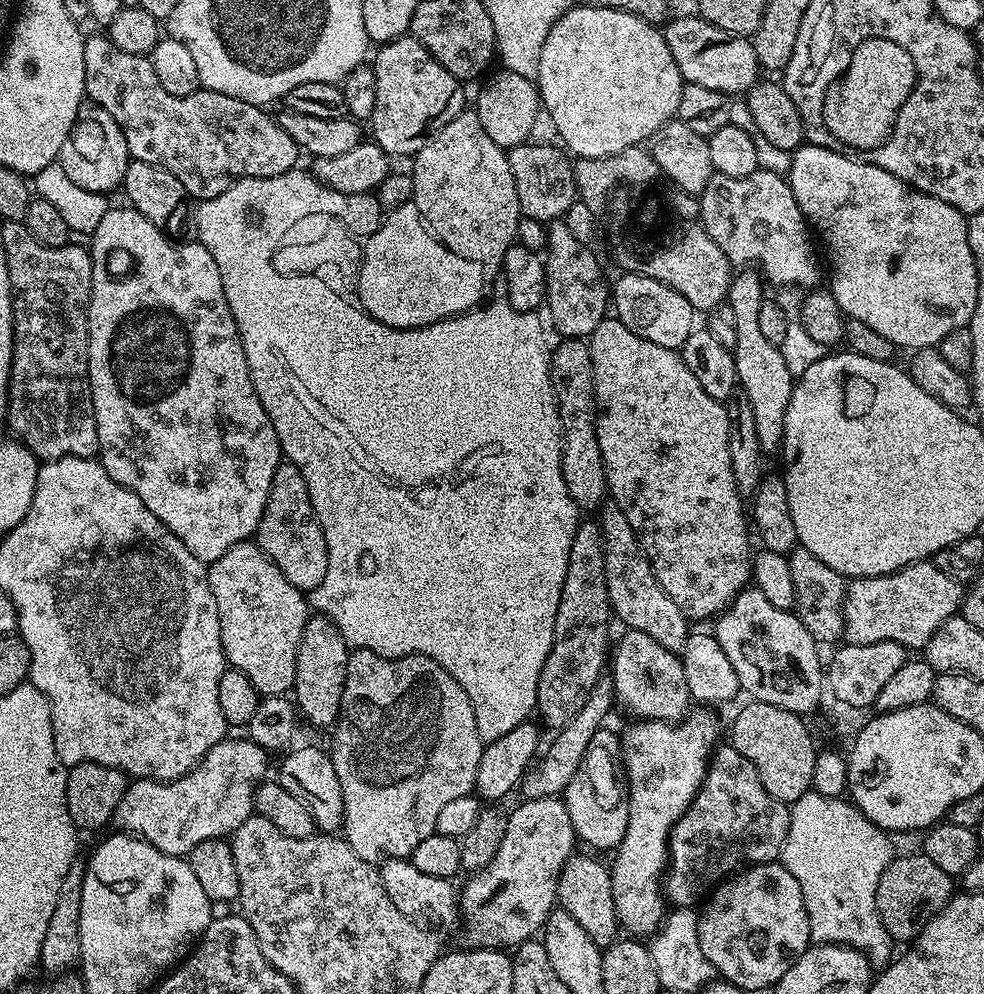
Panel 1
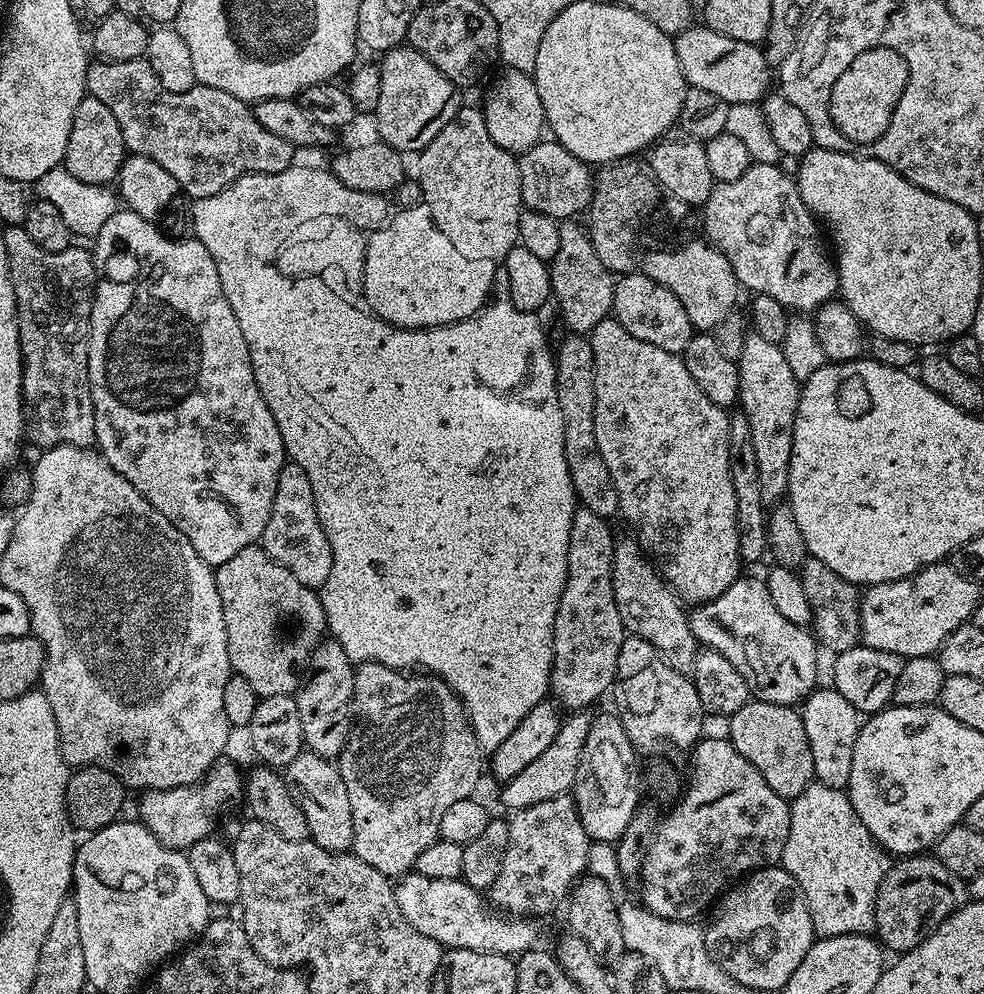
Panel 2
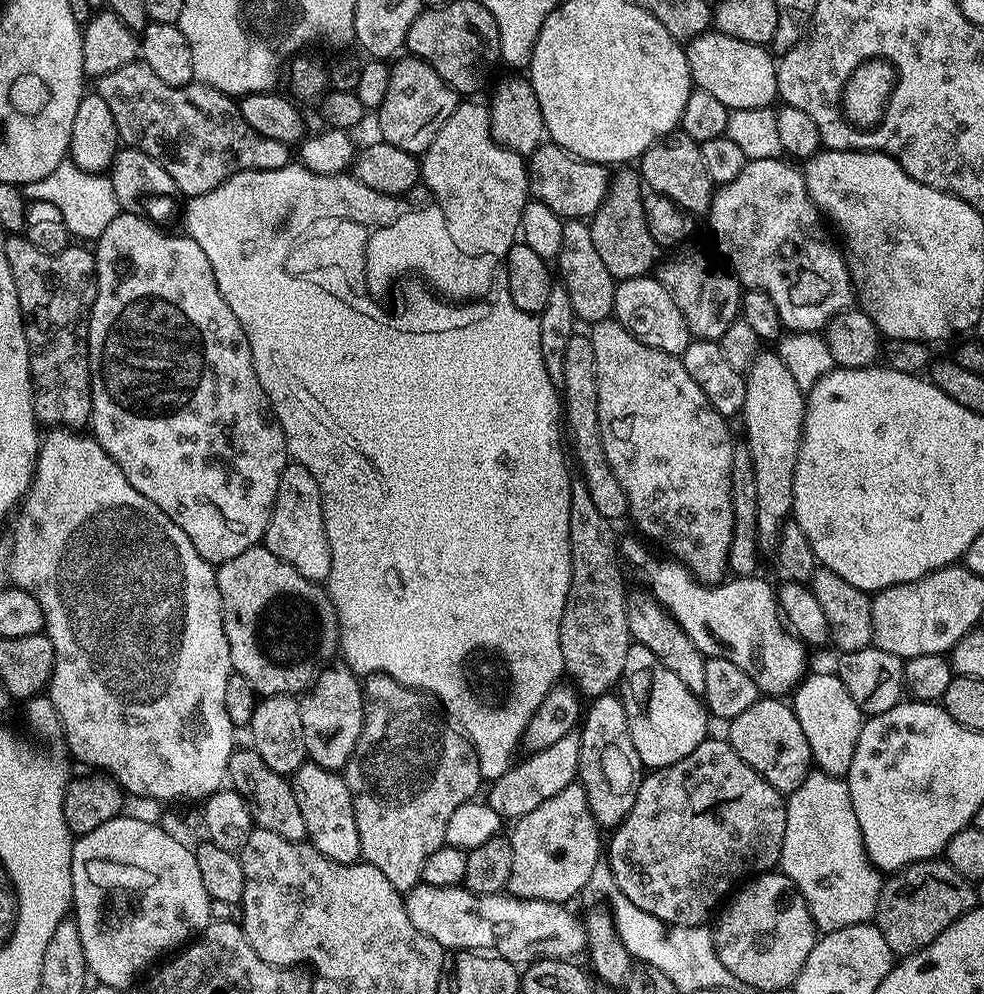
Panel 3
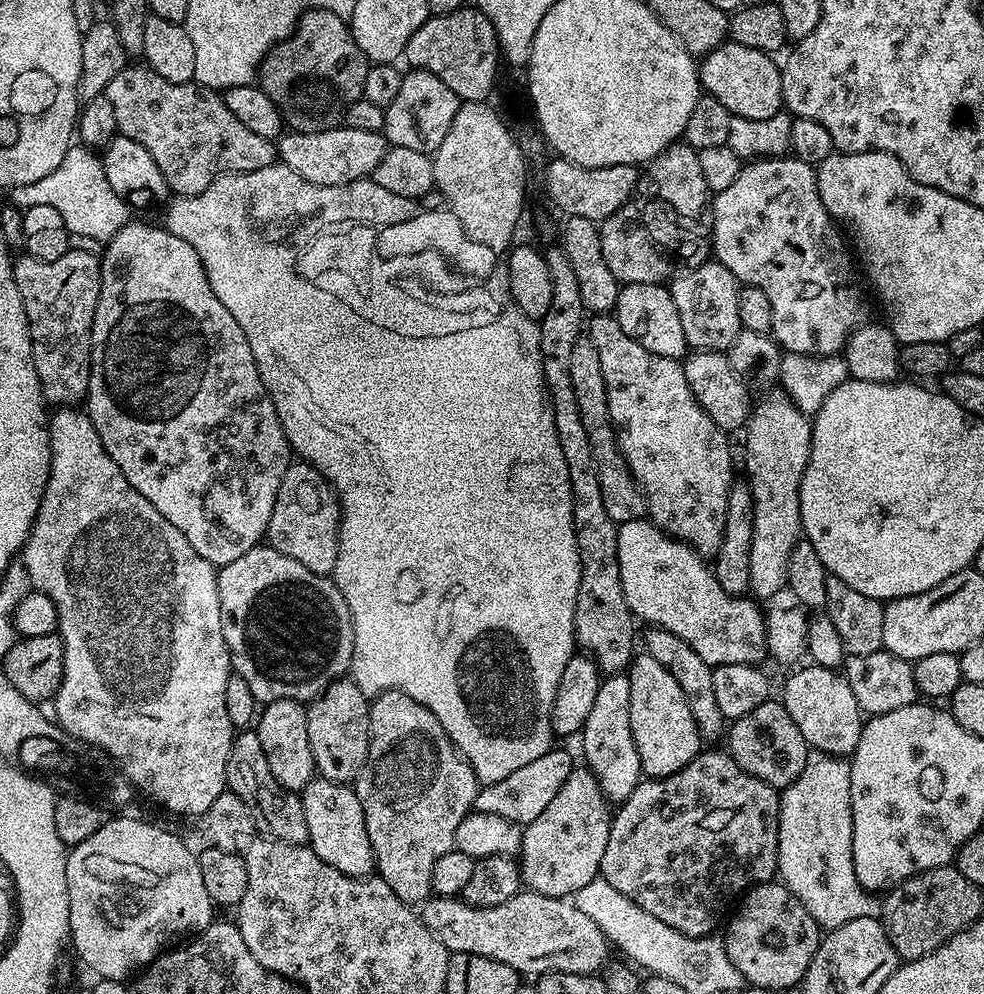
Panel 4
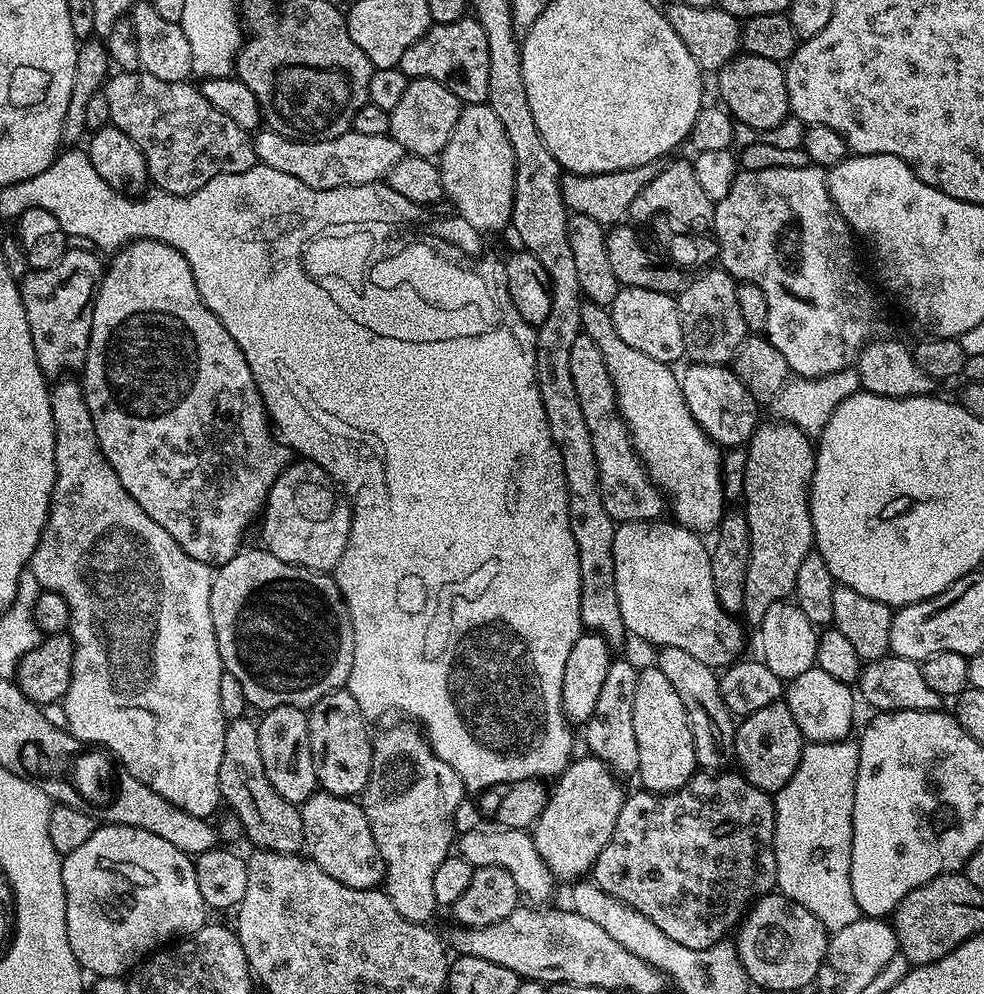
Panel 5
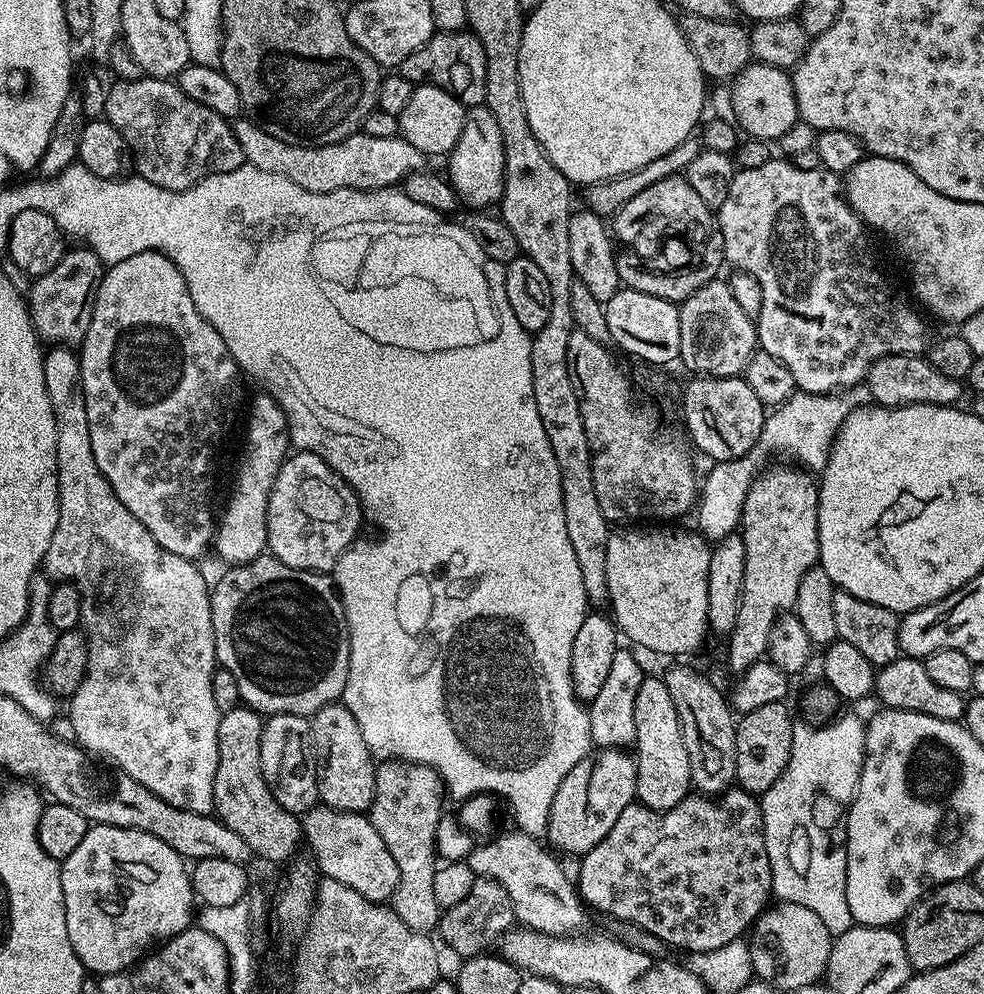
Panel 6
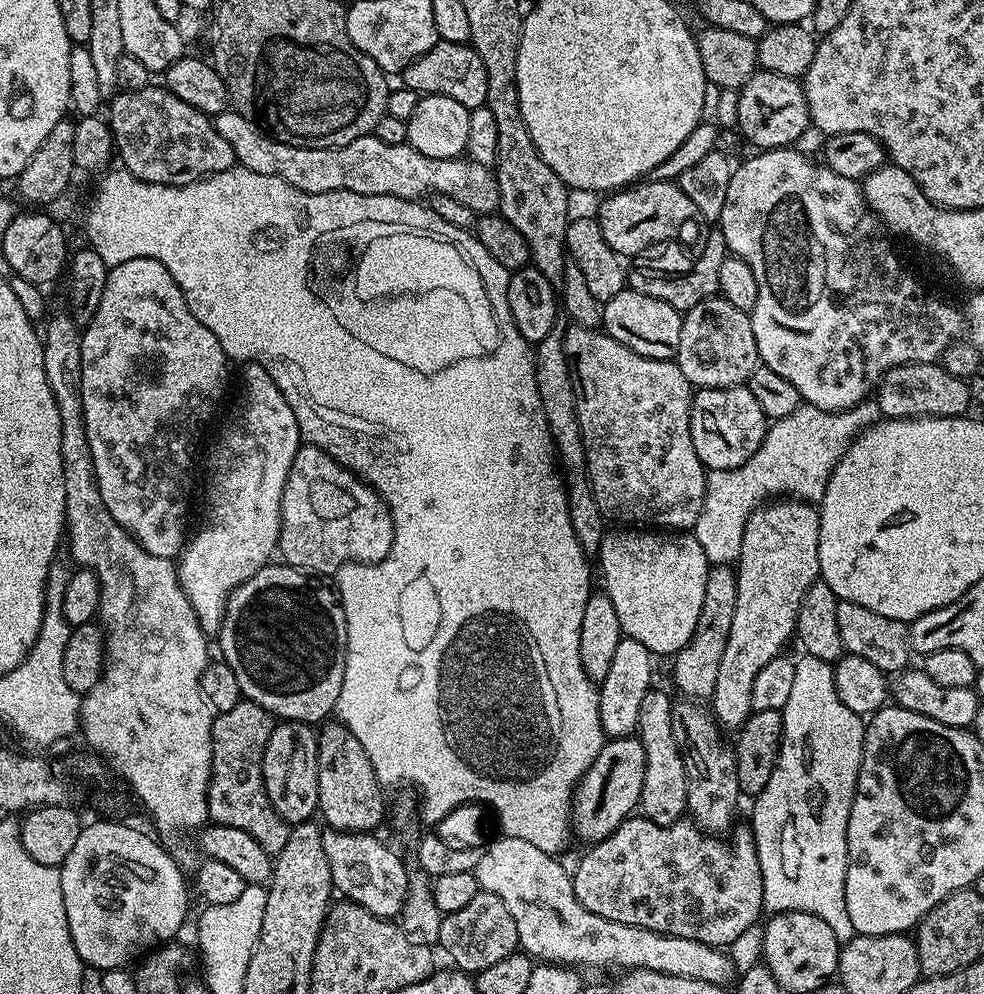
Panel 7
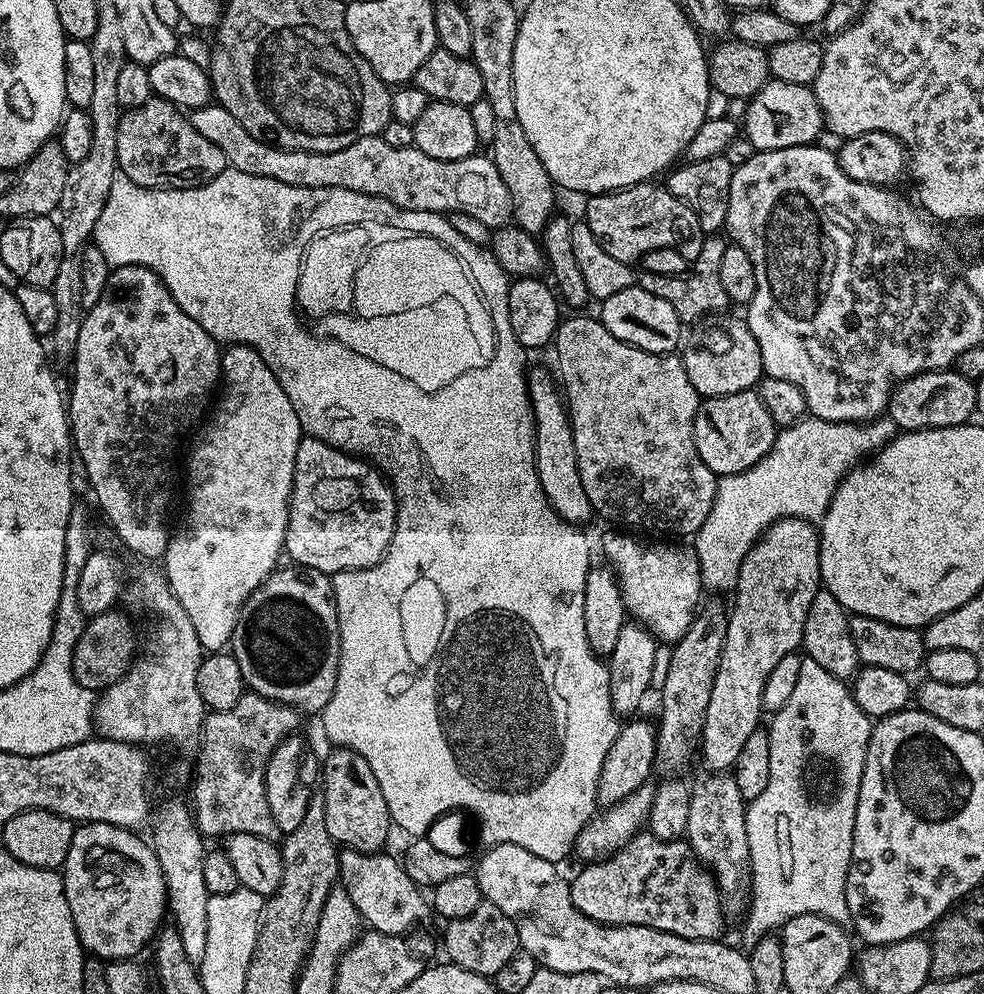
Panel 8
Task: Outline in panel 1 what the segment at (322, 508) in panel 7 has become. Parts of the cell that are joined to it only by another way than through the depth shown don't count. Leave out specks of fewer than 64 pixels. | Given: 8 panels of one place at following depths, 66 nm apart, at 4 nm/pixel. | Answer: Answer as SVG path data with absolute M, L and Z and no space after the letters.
M281 462L278 470L274 470L274 482L270 486L266 510L258 522L254 540L301 592L311 593L320 585L322 578L326 578L326 538L316 521L310 490L306 490L306 478L302 478L302 470L298 470L298 466Z

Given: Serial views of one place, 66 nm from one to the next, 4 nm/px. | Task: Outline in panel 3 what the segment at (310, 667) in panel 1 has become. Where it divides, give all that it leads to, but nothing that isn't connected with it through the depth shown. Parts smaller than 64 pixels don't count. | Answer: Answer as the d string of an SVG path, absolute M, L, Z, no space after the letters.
M336 663L325 667L312 681L312 687L299 697L307 759L331 772L340 772L347 766L364 725L364 690L361 677L347 664Z

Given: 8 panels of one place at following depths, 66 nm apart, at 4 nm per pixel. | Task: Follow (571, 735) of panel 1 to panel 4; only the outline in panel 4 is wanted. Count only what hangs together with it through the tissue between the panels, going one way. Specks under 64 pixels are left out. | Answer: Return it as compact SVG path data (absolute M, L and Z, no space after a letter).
M560 746L553 747L551 752L534 758L532 762L526 762L524 766L518 766L512 774L506 774L506 778L502 778L496 784L481 787L476 793L475 807L481 812L498 814L511 820L513 824L529 824L550 804L550 798L554 798L554 794L562 790L573 767L574 761L560 749Z

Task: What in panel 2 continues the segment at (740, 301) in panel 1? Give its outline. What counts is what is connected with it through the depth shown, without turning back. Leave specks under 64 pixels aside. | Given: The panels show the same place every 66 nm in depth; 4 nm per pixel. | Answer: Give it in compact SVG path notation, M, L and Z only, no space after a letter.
M749 331L737 360L739 366L739 405L750 425L754 458L758 458L758 478L762 484L765 505L772 506L785 499L790 478L790 450L793 422L800 401L801 383L787 365L783 349L766 342L761 335Z

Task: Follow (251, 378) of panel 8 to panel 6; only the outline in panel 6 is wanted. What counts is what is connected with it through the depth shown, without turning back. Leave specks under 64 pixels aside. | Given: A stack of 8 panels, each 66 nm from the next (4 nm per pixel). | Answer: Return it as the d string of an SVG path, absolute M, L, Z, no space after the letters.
M259 395L252 400L252 413L248 416L248 441L244 444L244 457L236 468L236 485L224 508L224 517L219 517L214 537L214 552L216 548L217 554L228 566L249 564L265 555L268 547L268 499L278 470L290 452L288 420L284 417L284 411L273 396Z

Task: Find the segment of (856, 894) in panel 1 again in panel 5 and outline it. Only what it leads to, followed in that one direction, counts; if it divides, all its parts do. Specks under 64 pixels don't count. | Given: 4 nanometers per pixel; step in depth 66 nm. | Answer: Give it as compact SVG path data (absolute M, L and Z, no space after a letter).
M855 739L839 740L838 742L826 742L825 744L805 743L804 753L800 755L798 770L782 786L780 791L775 793L774 803L776 805L776 829L774 830L774 854L776 855L776 888L780 895L792 900L798 906L806 906L810 914L814 914L822 922L822 926L829 933L842 930L842 926L850 926L850 922L861 919L862 913L858 902L854 902L854 890L850 886L850 866L852 865L852 815L854 814L854 786L858 774L858 754L860 753L859 743Z

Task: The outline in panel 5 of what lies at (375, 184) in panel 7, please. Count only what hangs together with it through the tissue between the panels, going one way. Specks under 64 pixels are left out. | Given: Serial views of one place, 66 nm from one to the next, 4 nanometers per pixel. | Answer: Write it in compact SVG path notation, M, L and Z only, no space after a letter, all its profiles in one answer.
M260 130L255 133L254 143L259 163L282 170L282 174L290 174L314 190L334 190L338 186L362 186L383 181L406 154L390 134L362 134L355 130L329 140L291 140L271 130Z

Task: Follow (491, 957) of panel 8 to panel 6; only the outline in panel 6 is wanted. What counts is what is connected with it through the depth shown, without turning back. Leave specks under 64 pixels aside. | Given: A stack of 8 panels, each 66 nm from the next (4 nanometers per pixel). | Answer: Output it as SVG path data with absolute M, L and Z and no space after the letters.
M478 878L474 882L470 894L458 902L458 906L450 906L440 913L438 925L439 939L448 943L452 952L457 952L460 958L469 956L482 956L489 951L488 948L497 943L506 932L512 931L517 923L514 906L510 902L510 894L496 880Z

